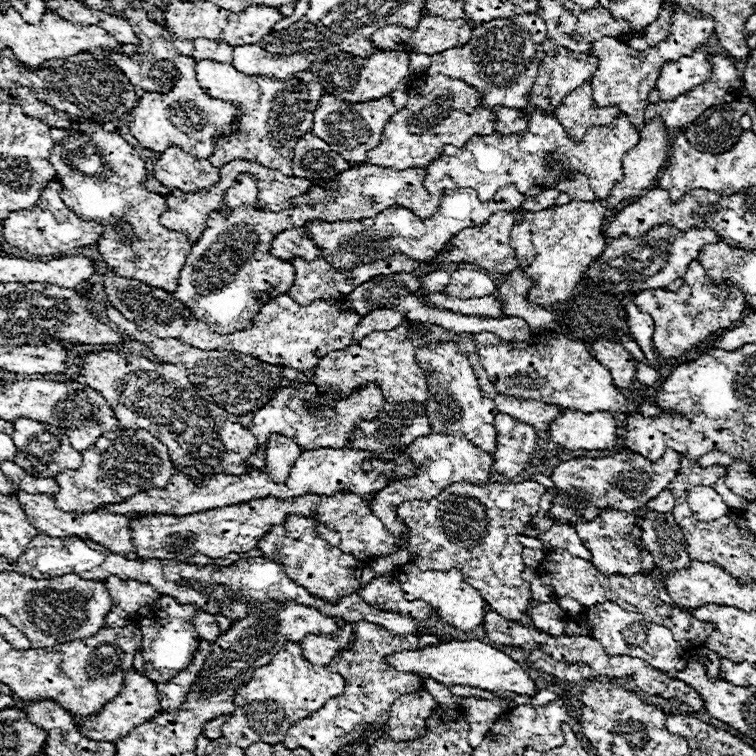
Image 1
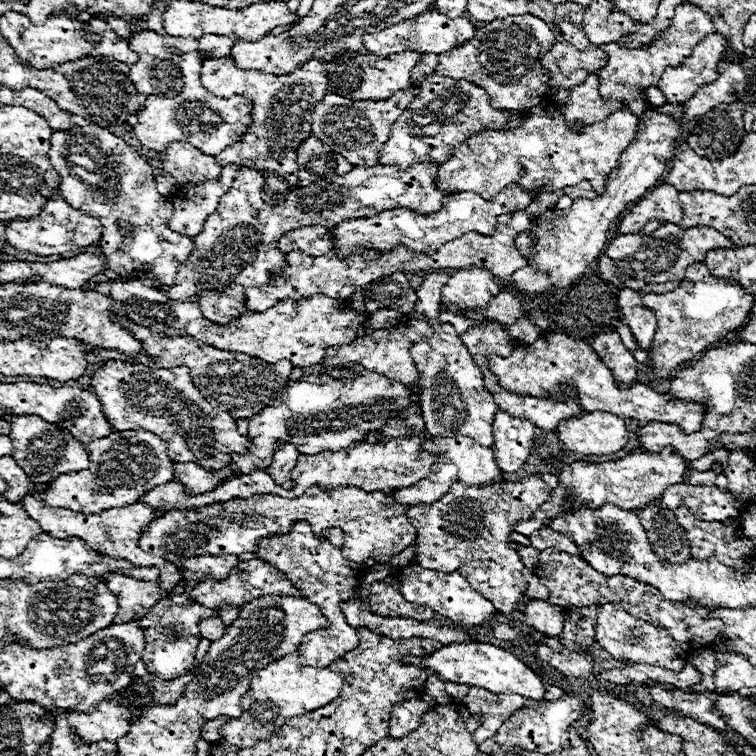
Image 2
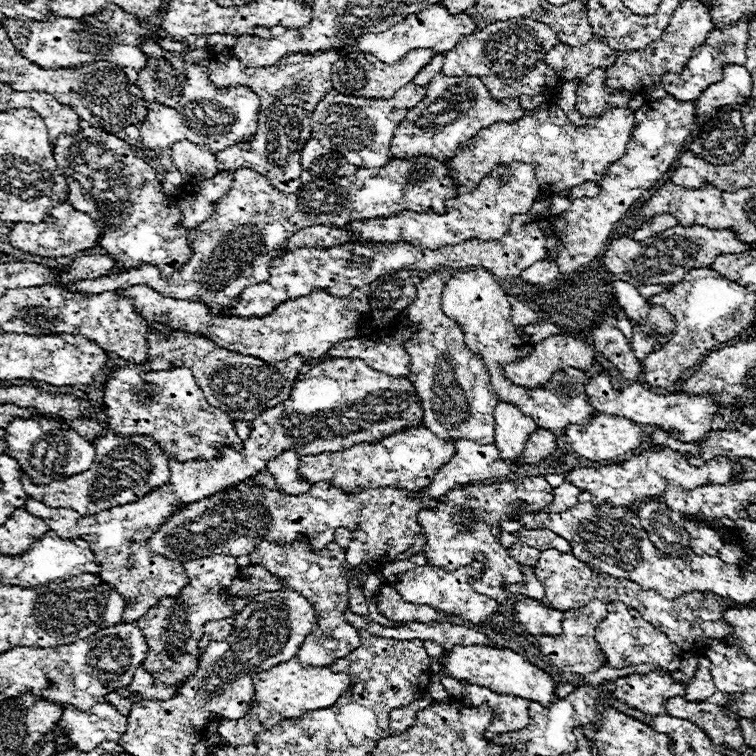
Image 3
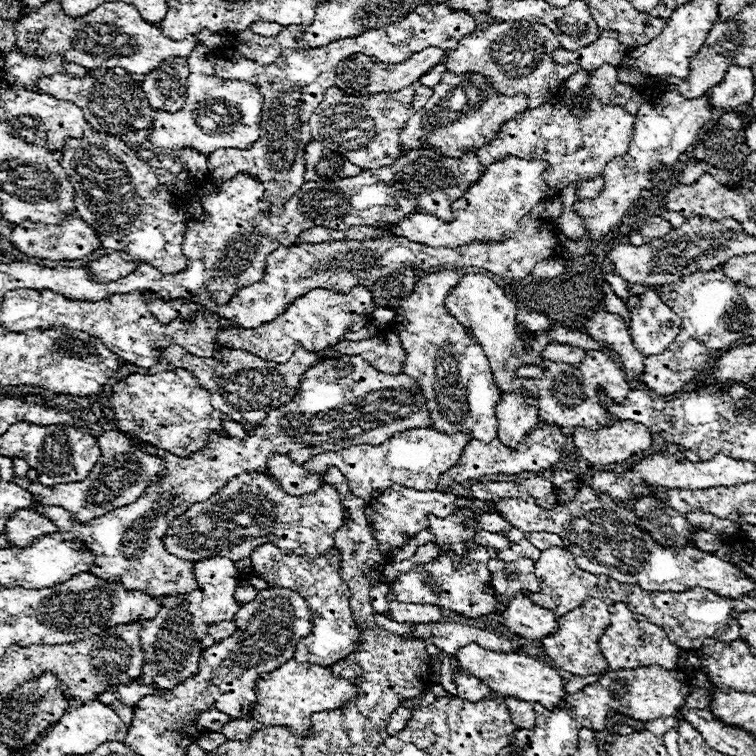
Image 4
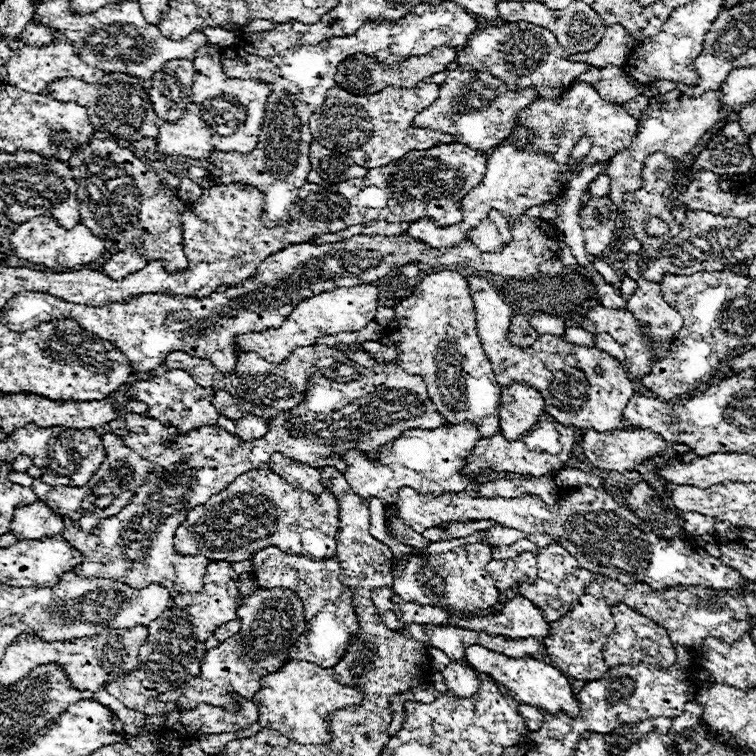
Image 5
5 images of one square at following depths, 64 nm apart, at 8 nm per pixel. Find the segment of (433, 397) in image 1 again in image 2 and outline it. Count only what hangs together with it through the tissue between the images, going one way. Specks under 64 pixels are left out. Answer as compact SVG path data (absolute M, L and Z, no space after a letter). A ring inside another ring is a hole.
M432 272L426 274L422 284L416 288L418 302L414 306L414 312L424 316L434 328L432 336L422 338L410 348L414 366L420 374L420 410L424 426L432 436L470 436L482 446L492 446L492 420L494 412L498 410L494 396L486 390L482 370L476 366L472 354L462 344L460 334L456 334L454 326L436 320L440 312L440 290L448 278L450 276L444 272Z

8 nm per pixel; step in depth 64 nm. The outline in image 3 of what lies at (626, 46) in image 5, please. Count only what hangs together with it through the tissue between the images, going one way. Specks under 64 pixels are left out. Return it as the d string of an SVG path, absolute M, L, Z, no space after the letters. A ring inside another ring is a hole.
M600 38L600 40L592 40L582 48L556 44L546 54L546 60L548 60L546 64L550 64L552 68L558 68L558 74L562 76L562 80L574 80L574 78L582 80L594 68L612 66L616 62L616 52Z

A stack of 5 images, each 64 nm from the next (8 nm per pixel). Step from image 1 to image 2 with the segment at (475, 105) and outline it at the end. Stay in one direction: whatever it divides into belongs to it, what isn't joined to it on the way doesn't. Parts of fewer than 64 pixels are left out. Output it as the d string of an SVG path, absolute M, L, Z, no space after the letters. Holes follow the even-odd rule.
M432 74L418 88L420 96L414 98L410 108L394 122L390 140L382 148L380 164L394 164L398 168L408 168L418 160L438 160L438 164L442 164L452 156L452 150L458 144L480 132L482 126L502 128L508 124L510 112L496 110L490 104L486 90L464 78L454 80Z

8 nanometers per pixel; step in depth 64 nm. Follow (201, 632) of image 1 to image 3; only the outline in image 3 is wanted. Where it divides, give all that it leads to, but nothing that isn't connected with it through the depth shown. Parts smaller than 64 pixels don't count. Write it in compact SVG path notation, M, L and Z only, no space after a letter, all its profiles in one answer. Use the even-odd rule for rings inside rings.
M214 620L206 624L204 636L210 636L210 640L224 640L226 636L230 636L232 630L234 630L232 620Z

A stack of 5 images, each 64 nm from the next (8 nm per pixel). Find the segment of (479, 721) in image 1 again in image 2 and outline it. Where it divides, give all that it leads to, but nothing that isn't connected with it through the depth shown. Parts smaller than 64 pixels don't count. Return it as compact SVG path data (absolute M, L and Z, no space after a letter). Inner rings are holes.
M470 686L464 698L464 706L468 706L470 712L478 712L486 716L486 722L474 734L474 741L480 744L490 736L494 736L502 726L502 722L506 722L516 710L520 710L524 702L526 698L518 694L492 694L484 688Z

